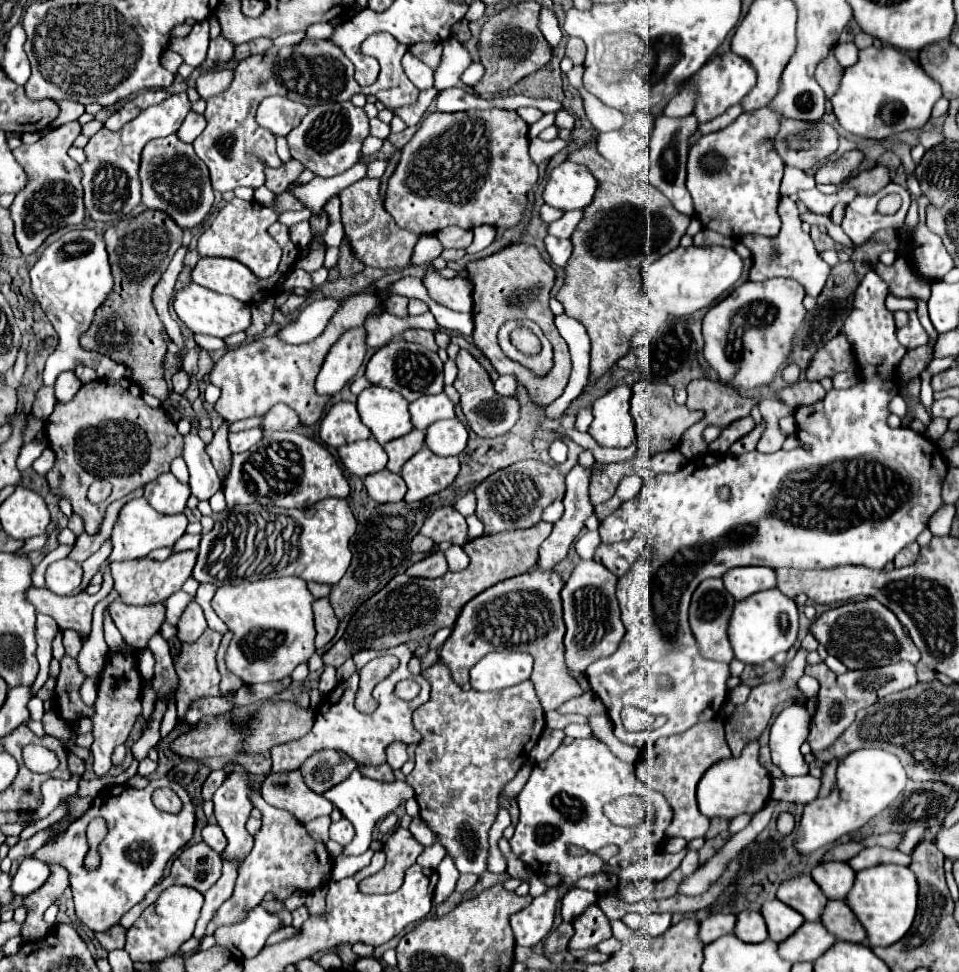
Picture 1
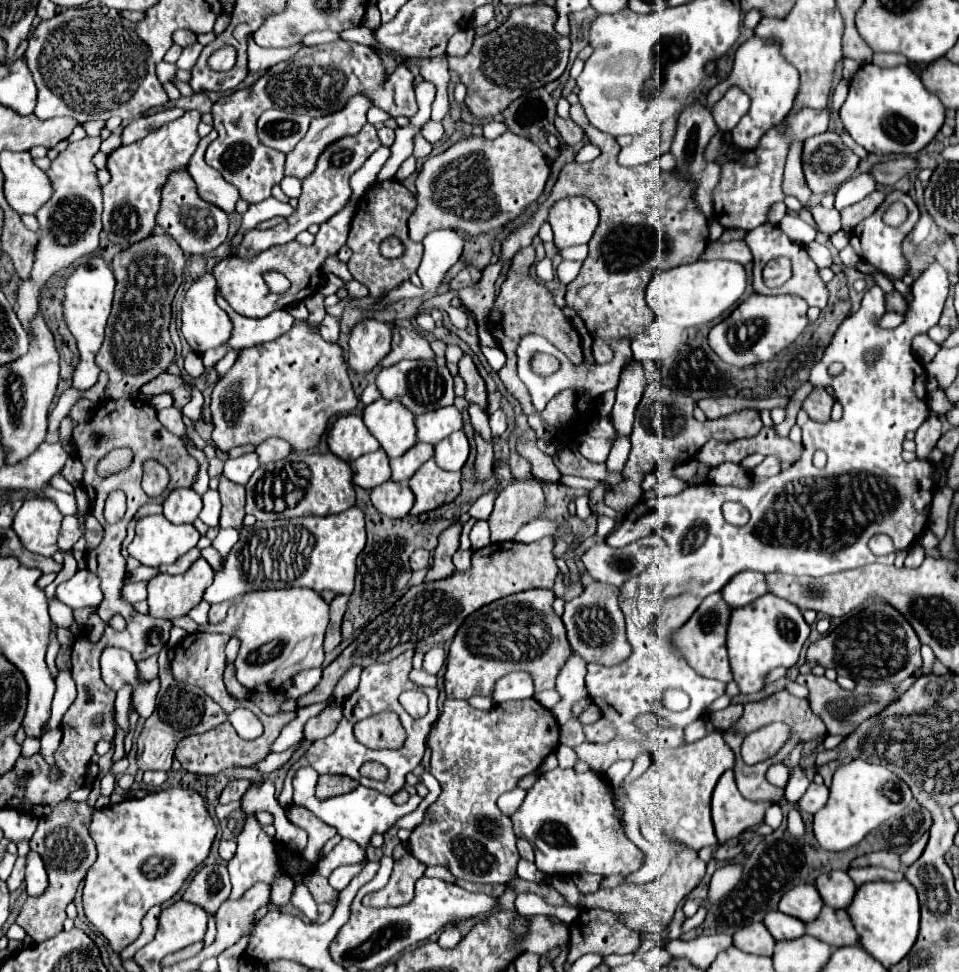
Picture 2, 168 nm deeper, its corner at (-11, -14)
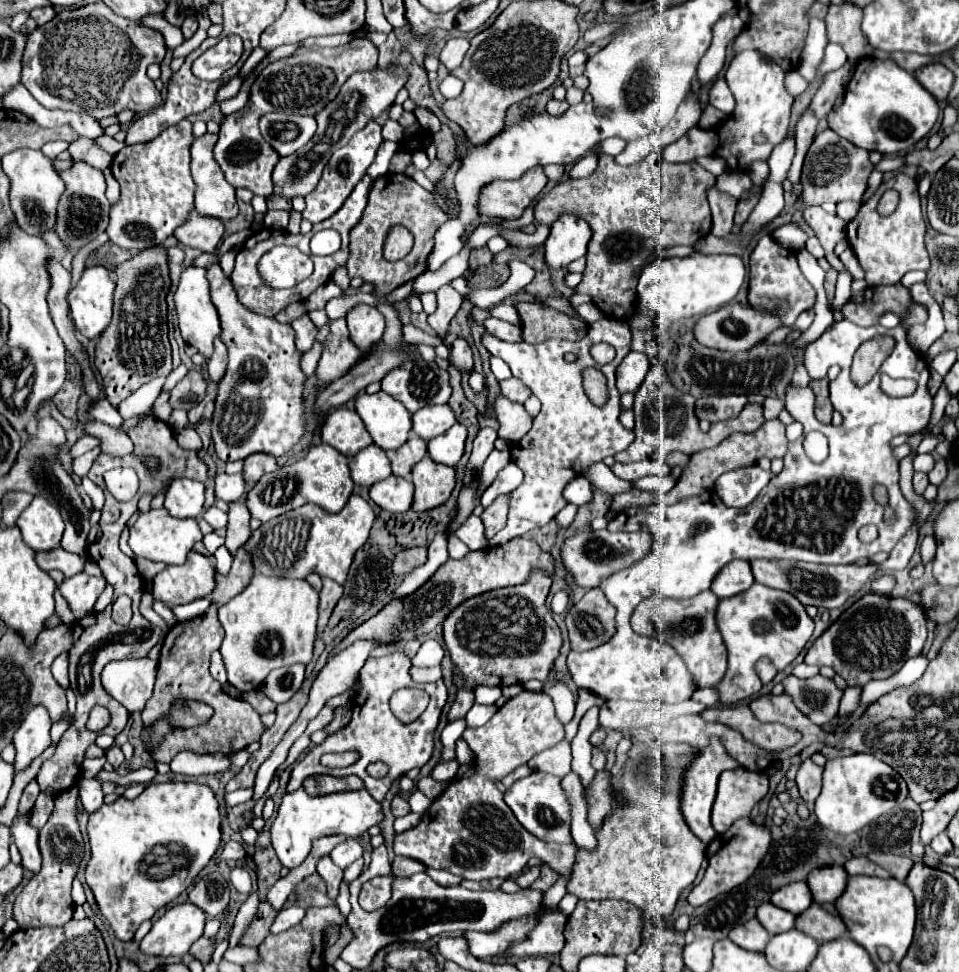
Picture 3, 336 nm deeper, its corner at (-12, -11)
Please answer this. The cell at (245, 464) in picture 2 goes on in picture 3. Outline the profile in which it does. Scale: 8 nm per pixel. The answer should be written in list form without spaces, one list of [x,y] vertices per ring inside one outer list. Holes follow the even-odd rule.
[[[217,473],[215,475],[215,497],[223,499],[225,503],[241,499],[241,495],[247,491],[247,483],[243,479],[243,473]]]

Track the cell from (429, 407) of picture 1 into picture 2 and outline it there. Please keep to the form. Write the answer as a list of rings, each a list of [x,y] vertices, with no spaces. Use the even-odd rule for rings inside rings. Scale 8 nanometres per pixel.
[[[454,406],[438,408],[434,412],[424,412],[422,416],[416,416],[416,436],[420,442],[438,444],[442,438],[450,436],[456,430],[462,430],[462,416]]]

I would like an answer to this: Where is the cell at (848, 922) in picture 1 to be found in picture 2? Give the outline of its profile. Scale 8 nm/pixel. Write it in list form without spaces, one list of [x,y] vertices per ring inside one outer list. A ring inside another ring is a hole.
[[[824,906],[818,914],[818,920],[806,924],[806,934],[830,944],[832,948],[858,944],[858,934],[846,914],[846,910],[836,910]]]

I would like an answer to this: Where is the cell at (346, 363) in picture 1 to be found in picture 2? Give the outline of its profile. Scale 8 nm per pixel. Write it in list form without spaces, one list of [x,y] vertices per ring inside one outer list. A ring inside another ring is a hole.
[[[376,318],[358,322],[348,340],[348,362],[354,372],[370,372],[390,352],[390,326]]]

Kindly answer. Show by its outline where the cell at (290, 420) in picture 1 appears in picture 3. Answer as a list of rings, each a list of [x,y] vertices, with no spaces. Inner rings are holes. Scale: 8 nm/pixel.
[[[253,453],[245,459],[245,465],[243,465],[243,475],[247,479],[249,485],[253,485],[255,481],[259,481],[259,477],[263,473],[271,473],[275,471],[279,465],[277,465],[277,459],[267,455],[267,453]]]

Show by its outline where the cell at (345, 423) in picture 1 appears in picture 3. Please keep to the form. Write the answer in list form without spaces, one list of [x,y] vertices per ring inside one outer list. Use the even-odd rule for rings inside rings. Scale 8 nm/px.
[[[347,407],[335,409],[321,427],[323,443],[335,447],[347,457],[357,455],[361,449],[373,445],[371,435],[367,433],[361,417]]]

